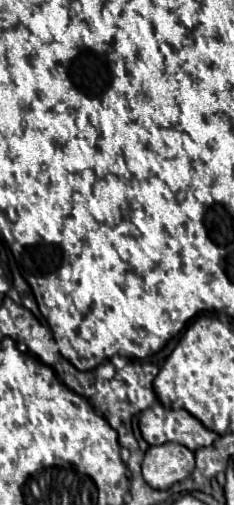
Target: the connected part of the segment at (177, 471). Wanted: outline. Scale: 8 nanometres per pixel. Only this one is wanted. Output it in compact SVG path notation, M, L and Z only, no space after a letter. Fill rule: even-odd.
M178 443L150 447L142 461L144 481L152 489L168 489L174 483L186 479L194 471L194 465L190 459L184 457L182 451L186 449Z

